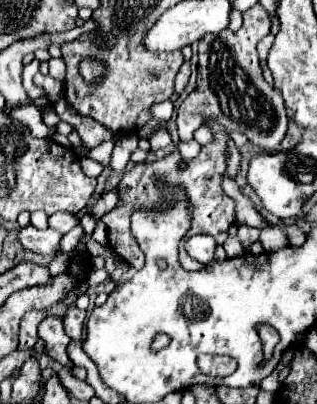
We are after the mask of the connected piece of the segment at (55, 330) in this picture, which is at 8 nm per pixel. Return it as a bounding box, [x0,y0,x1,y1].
[39,318,73,372]

